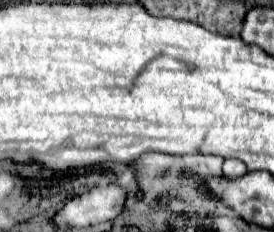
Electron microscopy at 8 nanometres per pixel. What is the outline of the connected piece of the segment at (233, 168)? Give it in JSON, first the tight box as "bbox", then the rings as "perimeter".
{"bbox":[224,160,246,176],"perimeter":[[[224,160],[224,174],[226,176],[242,176],[246,172],[246,164],[240,160]]]}

